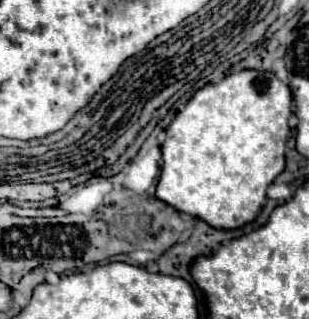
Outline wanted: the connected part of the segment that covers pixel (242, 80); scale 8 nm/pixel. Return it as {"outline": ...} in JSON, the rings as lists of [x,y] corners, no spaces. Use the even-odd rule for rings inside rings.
{"outline":[[[240,70],[218,84],[200,88],[166,128],[166,140],[160,146],[162,172],[156,198],[214,228],[232,230],[252,222],[266,200],[266,188],[284,170],[284,148],[290,132],[288,118],[292,114],[290,100],[292,92],[288,84],[272,72],[258,70]]]}

